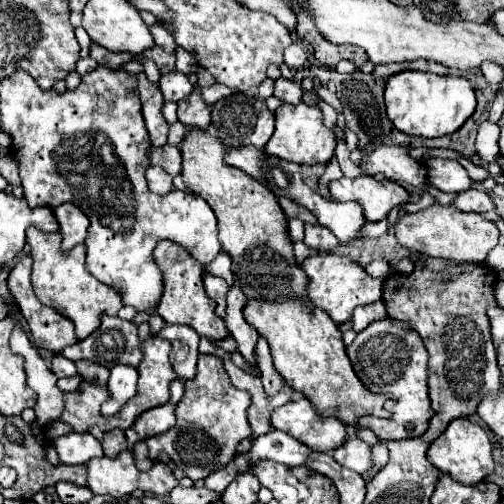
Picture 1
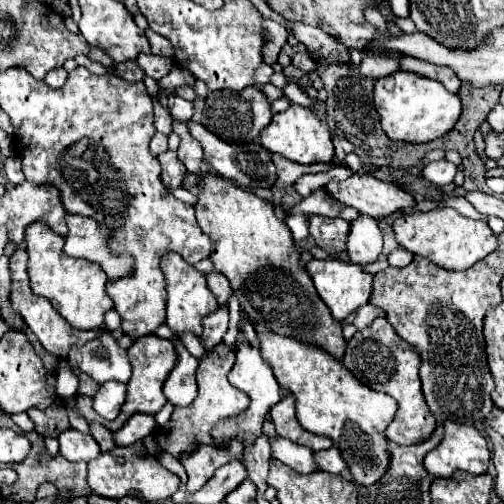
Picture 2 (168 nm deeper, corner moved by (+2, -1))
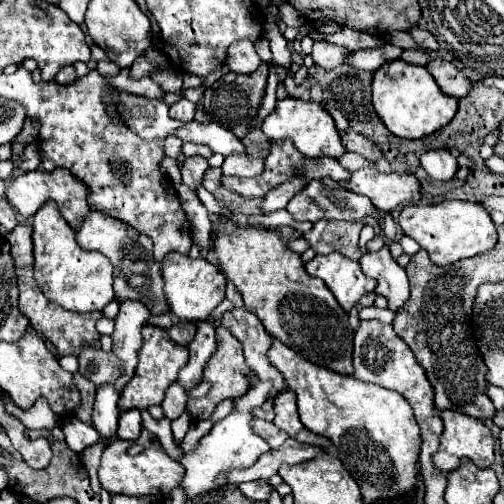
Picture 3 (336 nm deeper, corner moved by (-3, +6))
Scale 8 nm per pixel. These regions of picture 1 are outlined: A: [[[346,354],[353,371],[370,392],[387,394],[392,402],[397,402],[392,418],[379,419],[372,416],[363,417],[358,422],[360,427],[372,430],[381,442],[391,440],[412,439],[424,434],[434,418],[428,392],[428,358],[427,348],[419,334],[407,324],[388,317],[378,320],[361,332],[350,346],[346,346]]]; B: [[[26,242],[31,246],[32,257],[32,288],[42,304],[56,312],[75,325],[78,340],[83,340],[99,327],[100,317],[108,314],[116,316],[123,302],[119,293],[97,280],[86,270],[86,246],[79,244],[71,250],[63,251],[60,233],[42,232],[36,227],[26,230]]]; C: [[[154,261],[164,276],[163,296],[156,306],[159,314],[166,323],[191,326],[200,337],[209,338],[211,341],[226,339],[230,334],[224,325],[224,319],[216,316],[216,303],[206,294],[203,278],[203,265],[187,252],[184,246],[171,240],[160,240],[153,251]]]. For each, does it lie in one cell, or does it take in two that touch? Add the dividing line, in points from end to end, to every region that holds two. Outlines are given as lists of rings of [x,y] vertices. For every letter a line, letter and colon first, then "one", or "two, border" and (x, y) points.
A: one
B: one
C: one

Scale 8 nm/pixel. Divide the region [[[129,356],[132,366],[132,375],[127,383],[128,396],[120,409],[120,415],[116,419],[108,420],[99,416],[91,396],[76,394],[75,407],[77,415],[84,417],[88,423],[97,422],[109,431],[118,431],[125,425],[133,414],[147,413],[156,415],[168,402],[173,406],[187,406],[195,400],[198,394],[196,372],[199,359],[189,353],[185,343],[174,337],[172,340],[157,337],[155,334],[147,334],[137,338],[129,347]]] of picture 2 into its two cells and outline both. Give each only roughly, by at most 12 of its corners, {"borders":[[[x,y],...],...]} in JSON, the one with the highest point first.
{"borders":[[[147,334],[128,351],[132,375],[116,419],[75,395],[77,415],[118,431],[133,414],[156,415],[177,361],[172,340]],[[172,339],[177,361],[163,391],[173,406],[187,406],[198,394],[199,359]]]}

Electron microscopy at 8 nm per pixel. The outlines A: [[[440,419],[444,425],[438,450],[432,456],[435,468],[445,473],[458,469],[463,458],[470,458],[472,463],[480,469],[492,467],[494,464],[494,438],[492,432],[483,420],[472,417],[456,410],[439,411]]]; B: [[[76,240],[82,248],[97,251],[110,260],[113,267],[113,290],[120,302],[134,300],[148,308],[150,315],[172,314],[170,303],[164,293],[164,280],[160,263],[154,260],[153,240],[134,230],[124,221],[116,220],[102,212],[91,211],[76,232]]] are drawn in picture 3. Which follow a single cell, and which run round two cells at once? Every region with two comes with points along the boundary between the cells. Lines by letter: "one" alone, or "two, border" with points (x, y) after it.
A: one
B: one

